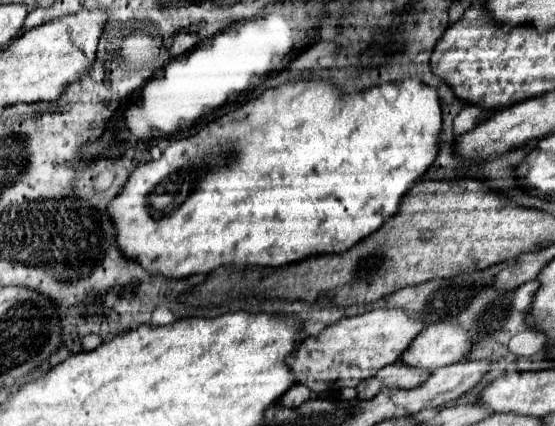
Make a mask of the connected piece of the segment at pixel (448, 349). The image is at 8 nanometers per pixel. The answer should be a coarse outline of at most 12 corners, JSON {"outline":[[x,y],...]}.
{"outline":[[458,323],[428,325],[406,365],[438,369],[464,361],[472,339]]}

